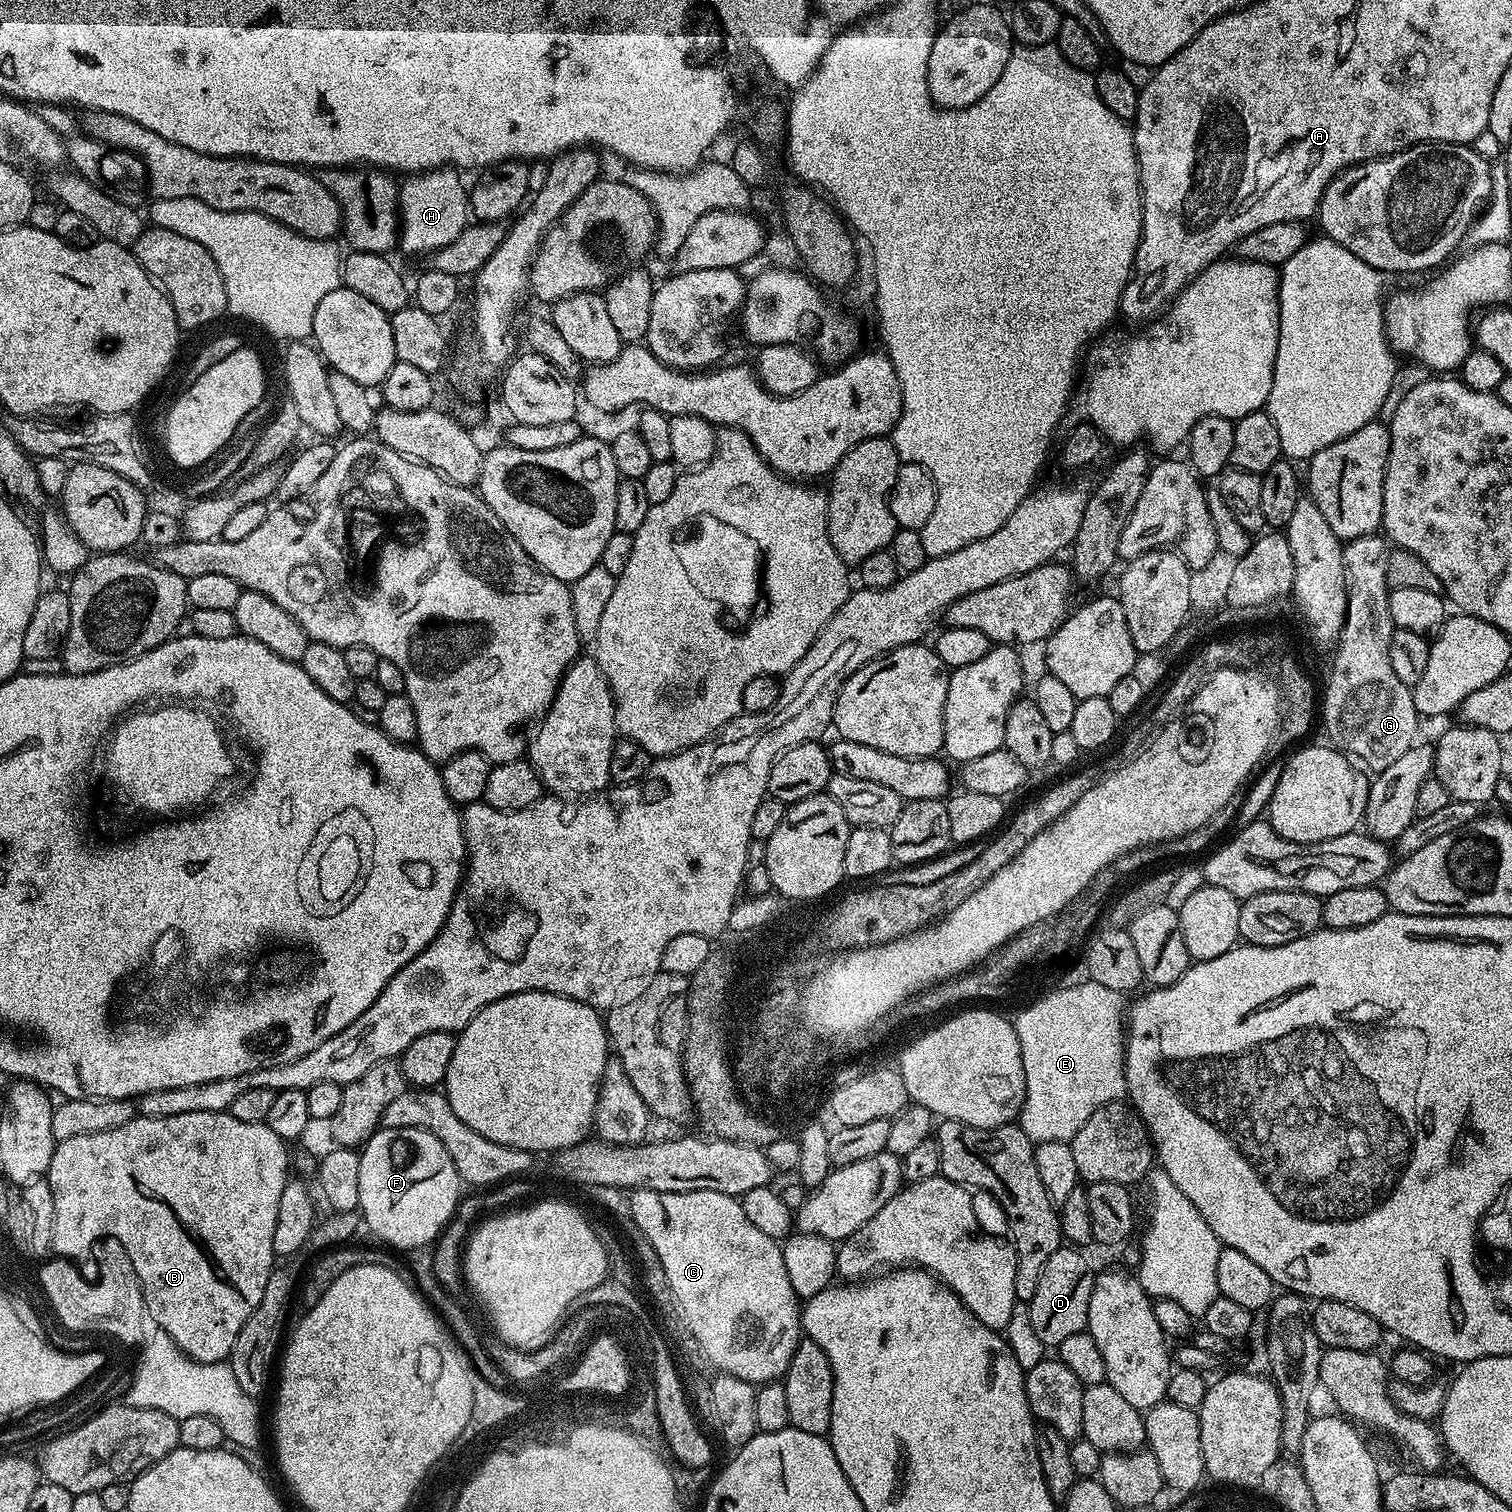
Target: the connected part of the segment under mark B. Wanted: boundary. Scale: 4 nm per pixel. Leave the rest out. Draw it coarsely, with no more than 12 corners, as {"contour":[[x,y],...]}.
{"contour":[[228,1111],[59,1141],[57,1257],[113,1236],[151,1323],[227,1361],[289,1145]]}

